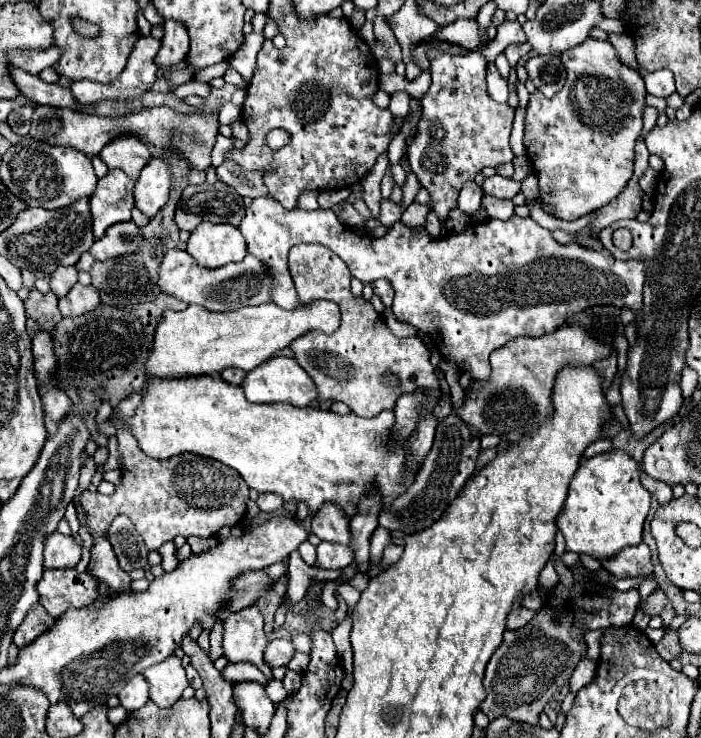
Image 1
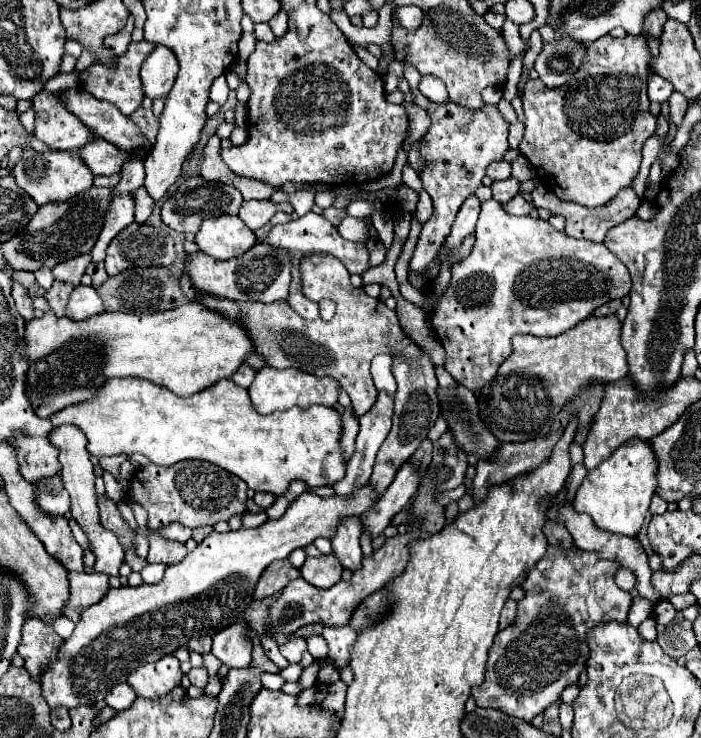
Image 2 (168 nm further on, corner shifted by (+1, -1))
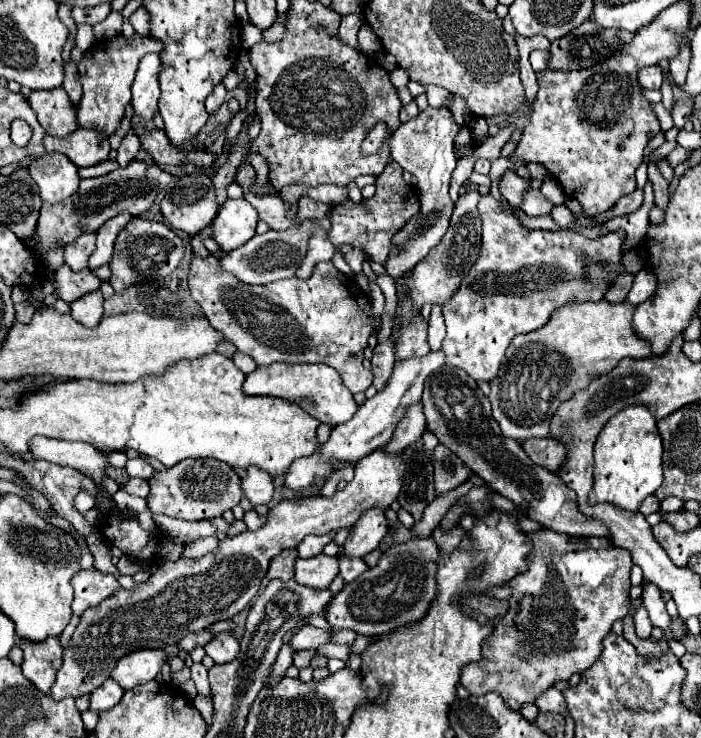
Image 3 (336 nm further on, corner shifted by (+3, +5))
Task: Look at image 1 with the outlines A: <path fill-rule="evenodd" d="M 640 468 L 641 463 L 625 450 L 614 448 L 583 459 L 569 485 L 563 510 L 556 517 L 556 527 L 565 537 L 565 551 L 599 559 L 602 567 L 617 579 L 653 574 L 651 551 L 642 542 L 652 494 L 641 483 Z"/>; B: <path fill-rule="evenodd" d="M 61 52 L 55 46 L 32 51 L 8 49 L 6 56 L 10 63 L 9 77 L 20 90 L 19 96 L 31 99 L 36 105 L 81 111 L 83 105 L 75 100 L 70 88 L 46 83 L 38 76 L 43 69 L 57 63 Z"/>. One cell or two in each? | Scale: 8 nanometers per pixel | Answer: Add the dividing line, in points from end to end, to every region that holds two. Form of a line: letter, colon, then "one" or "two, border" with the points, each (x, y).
A: two, border (642, 542), (625, 547), (616, 554), (599, 561)
B: two, border (10, 66), (17, 66), (27, 72), (37, 74)

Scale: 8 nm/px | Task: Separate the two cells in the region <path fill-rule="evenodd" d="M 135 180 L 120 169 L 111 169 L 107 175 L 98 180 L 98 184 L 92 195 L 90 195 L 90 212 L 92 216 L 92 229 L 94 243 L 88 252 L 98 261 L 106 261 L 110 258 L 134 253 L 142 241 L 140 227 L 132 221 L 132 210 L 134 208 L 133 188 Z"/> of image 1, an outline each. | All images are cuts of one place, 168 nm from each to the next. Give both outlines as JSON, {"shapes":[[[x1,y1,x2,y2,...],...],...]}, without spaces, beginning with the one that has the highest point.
{"shapes":[[[120,169,108,170,107,175,98,180,89,198,94,240,104,236,112,225,132,221,134,186,135,180]],[[124,221,107,228,104,236,94,240,88,252,98,261,134,253,142,241,140,227,134,221]]]}

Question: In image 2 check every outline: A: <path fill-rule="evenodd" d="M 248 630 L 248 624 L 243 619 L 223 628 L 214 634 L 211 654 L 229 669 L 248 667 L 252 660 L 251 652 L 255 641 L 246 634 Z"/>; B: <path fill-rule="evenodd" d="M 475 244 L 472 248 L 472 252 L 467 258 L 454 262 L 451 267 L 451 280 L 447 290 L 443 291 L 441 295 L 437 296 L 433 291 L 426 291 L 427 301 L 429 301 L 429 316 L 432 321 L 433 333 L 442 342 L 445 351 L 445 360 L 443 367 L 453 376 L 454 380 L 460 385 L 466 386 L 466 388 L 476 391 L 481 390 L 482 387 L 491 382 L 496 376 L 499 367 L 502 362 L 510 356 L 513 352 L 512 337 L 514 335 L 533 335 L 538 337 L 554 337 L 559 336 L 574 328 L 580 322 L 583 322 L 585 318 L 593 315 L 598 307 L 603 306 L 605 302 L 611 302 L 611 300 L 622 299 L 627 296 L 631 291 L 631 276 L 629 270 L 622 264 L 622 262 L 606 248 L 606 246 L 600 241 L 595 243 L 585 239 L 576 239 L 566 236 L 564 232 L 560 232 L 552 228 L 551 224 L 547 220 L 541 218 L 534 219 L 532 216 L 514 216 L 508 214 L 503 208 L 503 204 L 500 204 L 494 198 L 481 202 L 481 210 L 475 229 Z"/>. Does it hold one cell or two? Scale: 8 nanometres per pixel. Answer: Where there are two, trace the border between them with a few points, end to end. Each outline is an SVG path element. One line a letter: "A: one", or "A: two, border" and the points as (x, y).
A: one
B: one

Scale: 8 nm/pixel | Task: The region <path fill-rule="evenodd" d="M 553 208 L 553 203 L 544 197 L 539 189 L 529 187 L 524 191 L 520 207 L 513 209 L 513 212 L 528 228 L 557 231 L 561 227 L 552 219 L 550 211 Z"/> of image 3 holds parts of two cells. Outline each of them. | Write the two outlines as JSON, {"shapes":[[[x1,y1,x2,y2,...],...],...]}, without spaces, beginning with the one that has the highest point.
{"shapes":[[[531,188,524,191,519,210,526,216,538,217,543,214,550,214,554,206,551,201,544,197,539,189]],[[519,208,513,209,513,212,518,215,518,218,521,219,522,224,531,229,542,229,548,231,557,231,561,227,559,224,556,224,556,221,552,219,551,214,543,214,538,217,526,216]]]}

